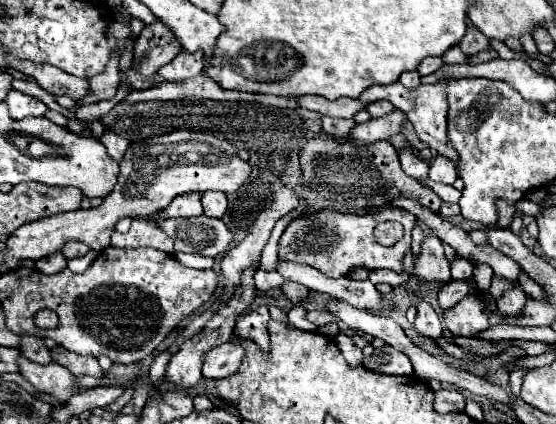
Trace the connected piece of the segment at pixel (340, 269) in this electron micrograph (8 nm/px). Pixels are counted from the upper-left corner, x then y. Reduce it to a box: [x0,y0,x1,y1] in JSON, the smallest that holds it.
[280,209,416,277]

